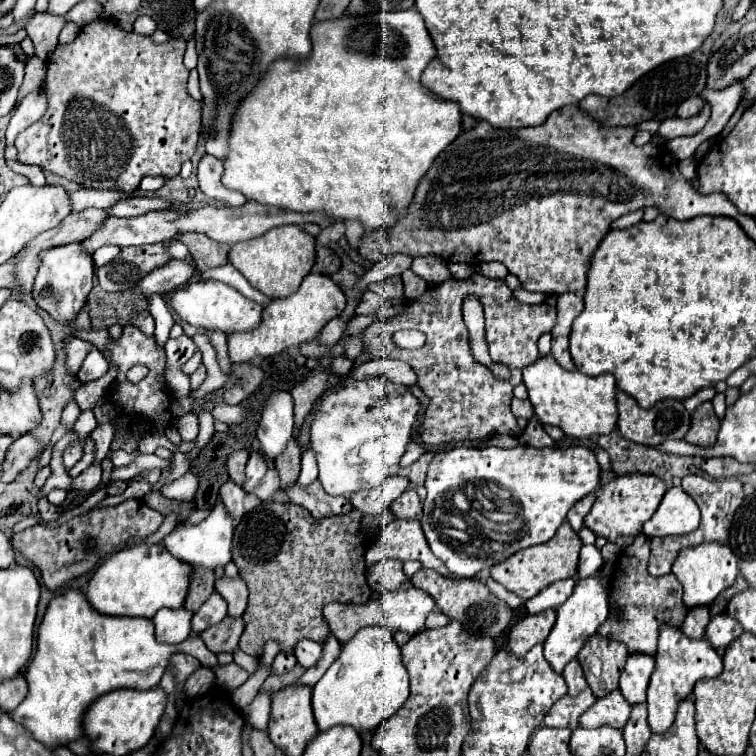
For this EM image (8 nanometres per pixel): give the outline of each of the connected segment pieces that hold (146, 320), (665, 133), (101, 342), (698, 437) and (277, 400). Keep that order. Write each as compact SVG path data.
M138 311L132 315L132 325L136 325L140 331L144 331L146 335L154 335L154 319L148 311Z
M704 105L694 117L688 119L680 119L680 117L670 117L664 119L658 127L658 135L664 139L676 139L676 137L688 137L688 135L696 135L700 129L704 129L704 125L708 123L710 117L710 107Z
M90 329L90 331L76 331L76 337L94 343L102 353L106 353L106 343L110 335L106 329Z
M706 401L706 403L698 405L696 411L692 413L692 423L686 433L686 441L700 445L700 447L714 445L718 429L720 429L720 419L716 417L712 403Z
M288 391L272 393L264 407L258 425L258 441L260 451L268 459L276 459L284 449L294 429L294 411L292 411L292 395Z

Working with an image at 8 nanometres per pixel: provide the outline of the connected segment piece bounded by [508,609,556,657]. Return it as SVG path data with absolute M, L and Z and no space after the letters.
M546 609L544 613L524 617L510 629L508 647L516 657L524 657L536 643L542 643L548 637L550 629L554 627L554 621L556 621L554 609Z

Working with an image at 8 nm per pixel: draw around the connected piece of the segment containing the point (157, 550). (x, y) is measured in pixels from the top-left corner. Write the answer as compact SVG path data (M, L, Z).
M138 543L116 551L96 569L94 577L88 583L86 597L90 605L104 615L128 615L150 619L162 607L178 609L184 605L192 571L194 569L188 567L188 563L172 557L172 553L168 553L162 543Z

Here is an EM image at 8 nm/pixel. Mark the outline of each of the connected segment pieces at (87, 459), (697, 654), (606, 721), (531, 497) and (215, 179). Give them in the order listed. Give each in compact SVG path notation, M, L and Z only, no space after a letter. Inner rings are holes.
M92 439L86 443L86 447L84 447L84 457L68 471L68 475L70 477L78 477L84 469L88 469L88 465L92 465L92 461L94 461L94 443L92 443Z
M662 625L658 637L658 651L654 659L656 667L648 685L648 723L652 733L664 733L664 729L668 731L672 727L678 703L692 693L696 681L720 675L722 655L718 653L718 649L710 645L710 641L706 641L706 637L690 639L684 637L680 627Z
M614 689L608 693L608 697L596 699L592 709L586 709L584 717L580 717L580 727L596 729L602 725L612 725L614 729L624 729L628 717L630 717L630 705L624 701L622 693Z
M460 445L460 447L452 447L452 449L444 449L444 451L438 451L434 455L434 459L430 461L428 465L428 473L426 473L426 499L424 499L424 515L420 519L422 523L422 531L426 535L426 541L432 549L432 553L458 577L474 577L476 573L480 571L488 571L492 565L508 559L510 555L514 555L516 551L520 549L526 549L526 547L532 547L532 545L540 545L540 543L546 543L550 541L558 527L562 525L562 521L566 519L566 513L570 511L570 507L580 501L584 495L596 491L600 487L600 465L594 457L594 453L588 449L588 447L552 447L552 449L536 449L536 447L530 447L530 445L516 445L516 447L510 447L510 449L502 449L502 447L466 447L466 445ZM494 515L500 515L500 519L496 519Z
M204 155L198 163L198 185L200 185L200 191L204 195L208 195L210 199L218 199L222 201L224 205L230 205L230 207L240 207L246 203L246 197L242 193L236 193L236 191L230 191L222 185L220 177L222 177L222 171L224 171L224 165L220 159L212 157L212 155Z

